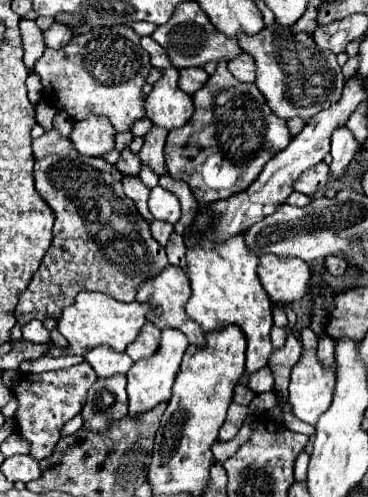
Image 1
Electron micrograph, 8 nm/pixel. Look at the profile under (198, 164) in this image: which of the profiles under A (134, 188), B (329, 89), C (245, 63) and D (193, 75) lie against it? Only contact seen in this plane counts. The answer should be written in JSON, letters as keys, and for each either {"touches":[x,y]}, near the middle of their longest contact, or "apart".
{"A":"apart","B":{"touches":[267,102]},"C":{"touches":[234,76]},"D":{"touches":[202,85]}}

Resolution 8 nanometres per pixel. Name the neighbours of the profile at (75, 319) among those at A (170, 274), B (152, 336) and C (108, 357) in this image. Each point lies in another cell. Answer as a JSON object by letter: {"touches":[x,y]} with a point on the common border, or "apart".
{"A":{"touches":[148,304]},"B":{"touches":[136,335]},"C":{"touches":[108,346]}}

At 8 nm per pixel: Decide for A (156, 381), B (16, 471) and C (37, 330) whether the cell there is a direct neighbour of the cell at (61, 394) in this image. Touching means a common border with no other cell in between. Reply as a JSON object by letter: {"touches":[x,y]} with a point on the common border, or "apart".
{"A":"apart","B":{"touches":[34,457]},"C":"apart"}

